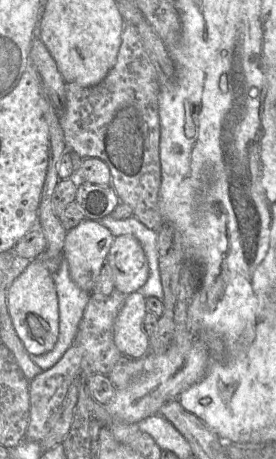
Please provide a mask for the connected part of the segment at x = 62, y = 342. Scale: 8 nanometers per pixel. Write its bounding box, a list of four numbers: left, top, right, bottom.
[31,257,91,370]

